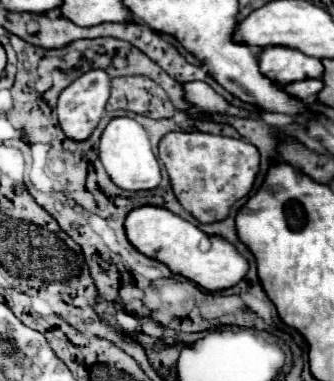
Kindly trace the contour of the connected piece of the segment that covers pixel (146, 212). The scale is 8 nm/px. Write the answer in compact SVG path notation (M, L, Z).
M159 206L133 208L125 218L125 236L147 258L165 264L173 274L181 274L207 292L217 292L235 286L249 270L247 260L237 252L233 244L219 236L207 236L191 222L175 216Z

